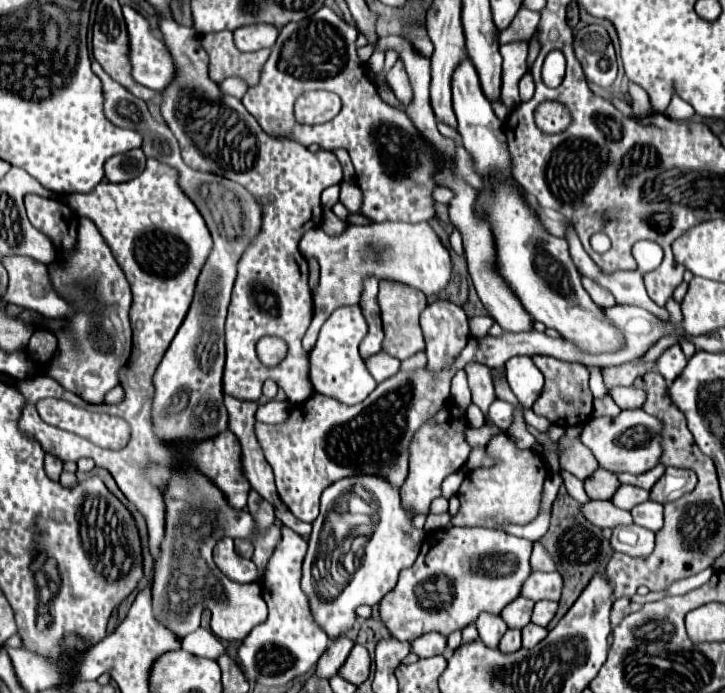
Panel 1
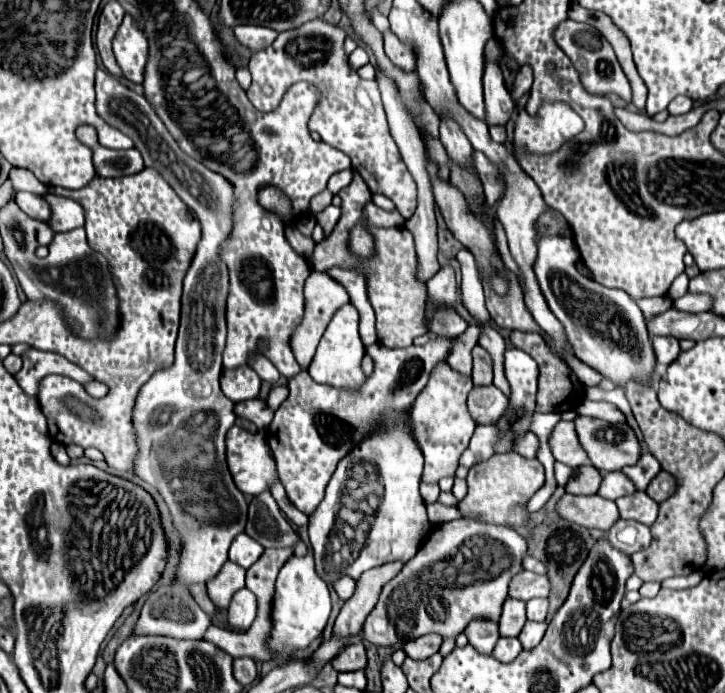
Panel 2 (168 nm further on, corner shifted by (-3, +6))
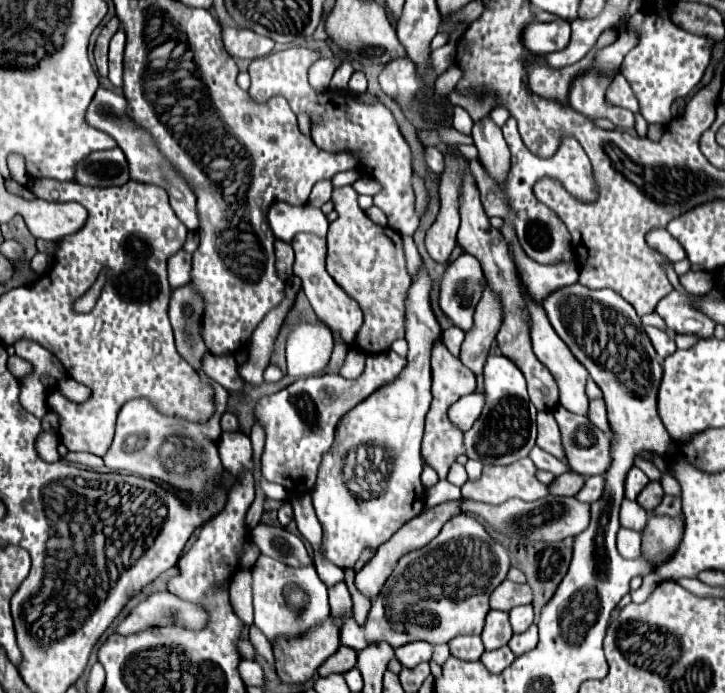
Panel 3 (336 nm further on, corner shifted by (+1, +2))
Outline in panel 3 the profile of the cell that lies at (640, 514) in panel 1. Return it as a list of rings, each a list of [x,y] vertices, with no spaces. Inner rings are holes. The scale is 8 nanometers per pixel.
[[[623,500],[619,520],[621,520],[623,528],[631,528],[631,530],[641,532],[645,528],[645,522],[649,520],[649,512],[645,508],[641,508],[635,500]]]

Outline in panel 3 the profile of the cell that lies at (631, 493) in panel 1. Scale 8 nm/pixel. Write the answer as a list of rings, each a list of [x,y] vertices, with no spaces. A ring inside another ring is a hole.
[[[589,476],[585,480],[585,486],[581,488],[581,492],[575,496],[581,502],[591,504],[593,500],[601,498],[601,492],[605,492],[605,478],[603,476]]]

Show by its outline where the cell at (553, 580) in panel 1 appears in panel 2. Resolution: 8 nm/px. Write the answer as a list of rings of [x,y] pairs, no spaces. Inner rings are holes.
[[[521,570],[509,582],[509,596],[517,600],[531,600],[531,598],[547,598],[549,596],[549,580],[547,576],[539,576],[535,572]]]

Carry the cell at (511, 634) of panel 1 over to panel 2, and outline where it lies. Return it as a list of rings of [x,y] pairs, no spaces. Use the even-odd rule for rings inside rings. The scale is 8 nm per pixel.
[[[499,638],[491,656],[493,656],[495,660],[507,664],[507,662],[513,662],[513,660],[519,656],[521,650],[523,650],[523,648],[521,648],[521,642],[519,642],[517,638]]]

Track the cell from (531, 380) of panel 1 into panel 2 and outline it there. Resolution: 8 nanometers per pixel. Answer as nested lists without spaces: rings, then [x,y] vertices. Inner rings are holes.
[[[509,348],[503,356],[503,368],[505,368],[505,378],[509,382],[509,388],[511,388],[511,394],[509,394],[509,404],[503,412],[503,416],[493,424],[499,432],[501,432],[501,438],[495,442],[495,452],[497,454],[507,454],[507,452],[515,452],[515,442],[529,432],[529,426],[531,426],[531,416],[535,414],[535,392],[537,392],[537,376],[539,376],[539,370],[537,370],[537,362],[527,354],[527,352],[521,352],[517,348]]]

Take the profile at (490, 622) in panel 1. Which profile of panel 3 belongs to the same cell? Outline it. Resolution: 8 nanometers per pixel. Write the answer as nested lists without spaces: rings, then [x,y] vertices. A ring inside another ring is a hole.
[[[457,636],[449,642],[451,654],[461,660],[479,660],[485,652],[485,646],[481,644],[481,636]]]

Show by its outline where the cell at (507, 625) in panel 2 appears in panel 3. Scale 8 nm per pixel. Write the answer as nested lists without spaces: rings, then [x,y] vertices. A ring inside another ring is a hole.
[[[491,610],[487,614],[485,620],[485,628],[483,628],[483,644],[487,650],[495,650],[505,646],[513,636],[513,630],[509,628],[509,612],[501,612],[501,610]]]

